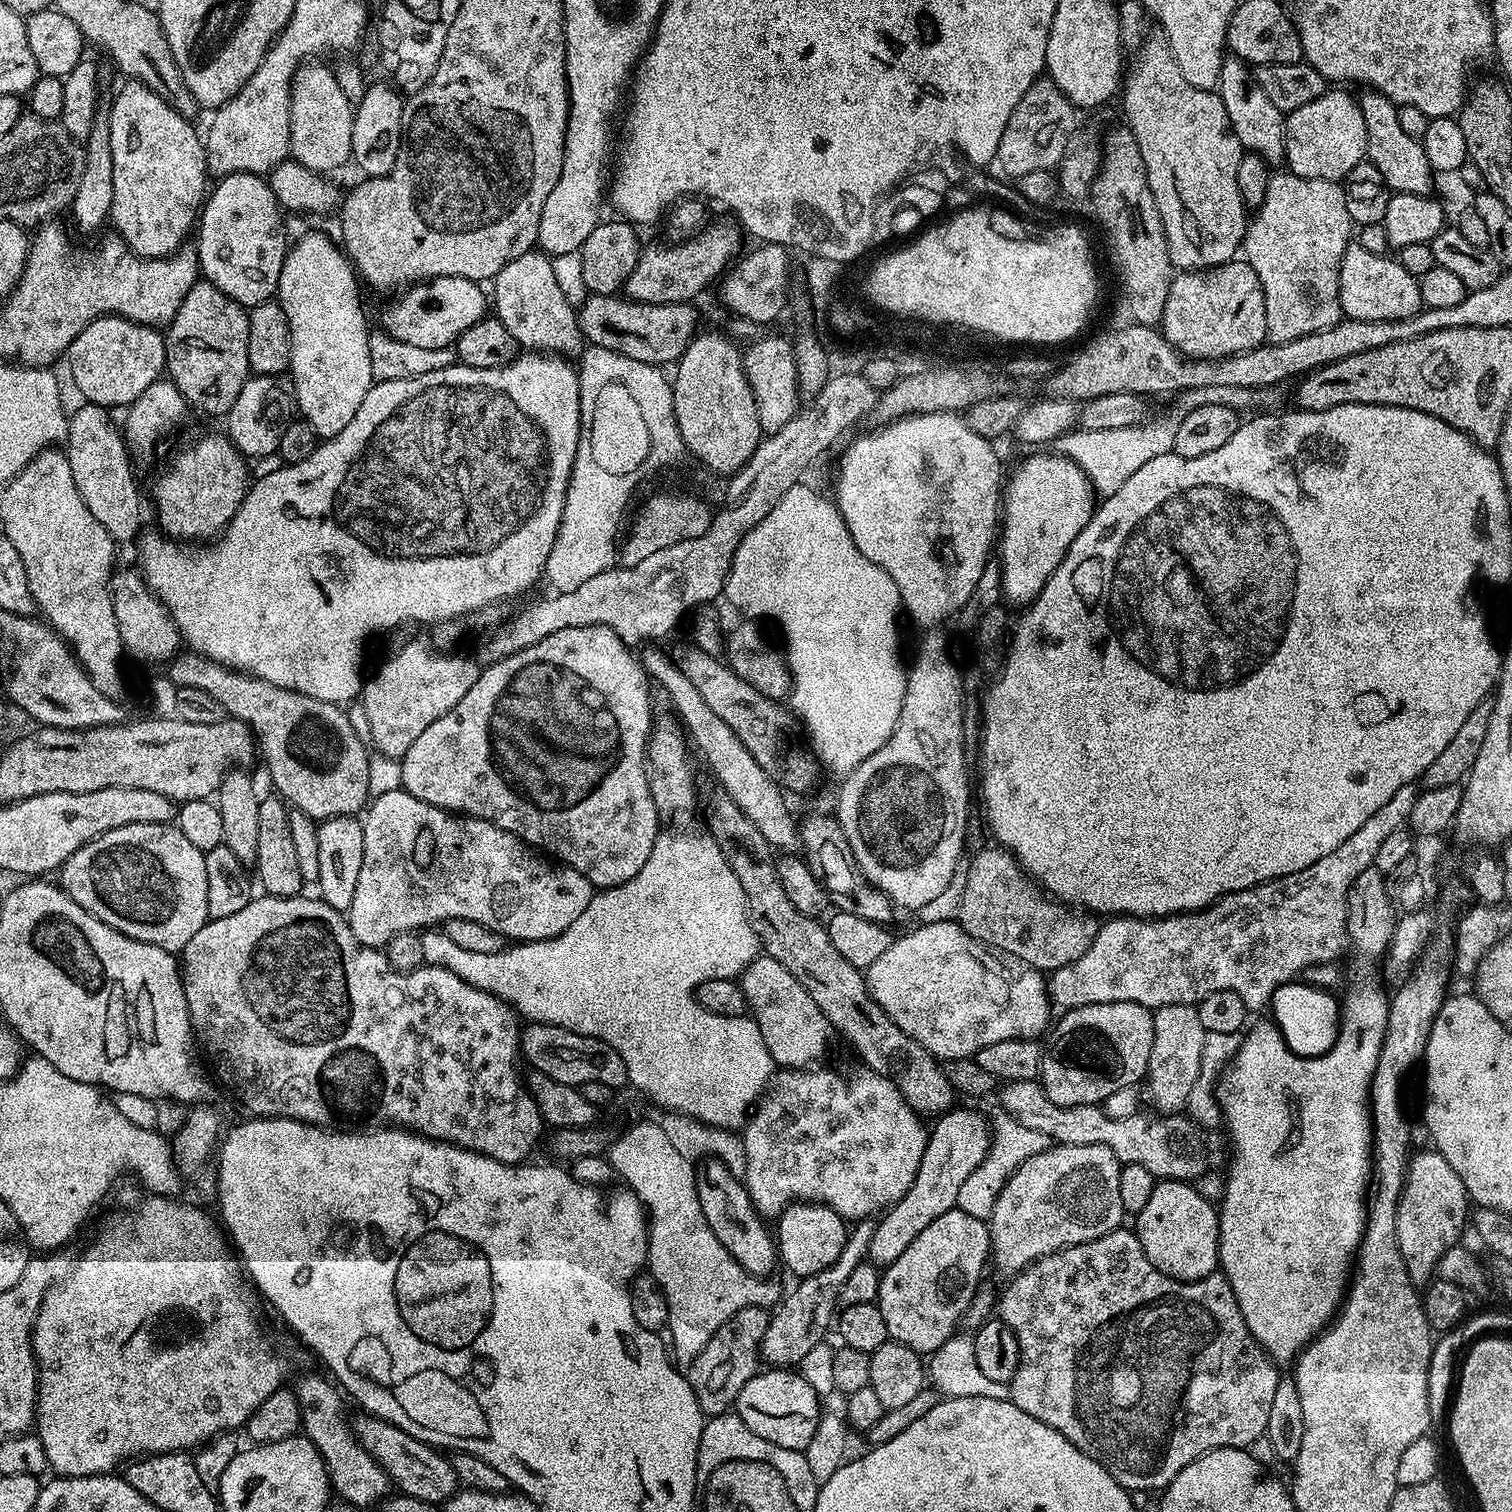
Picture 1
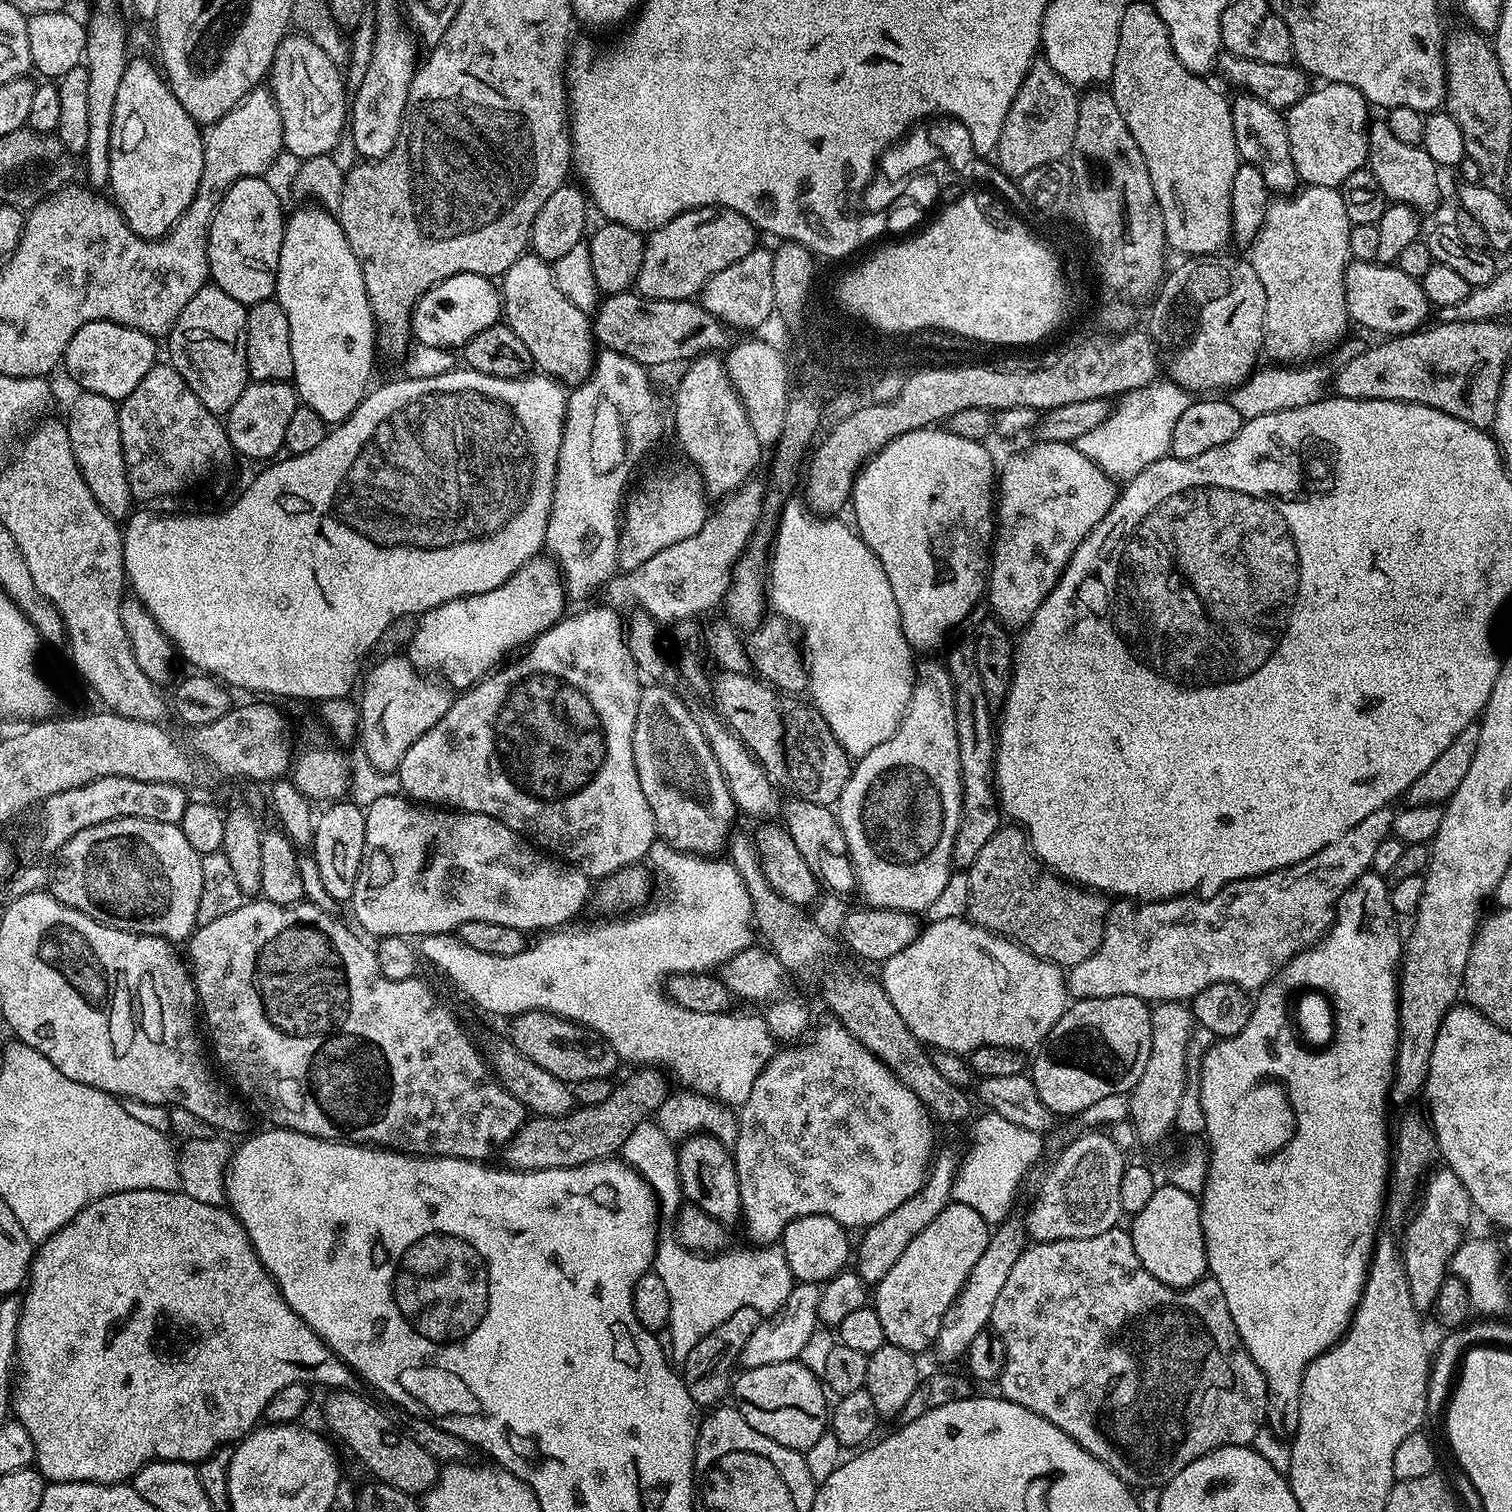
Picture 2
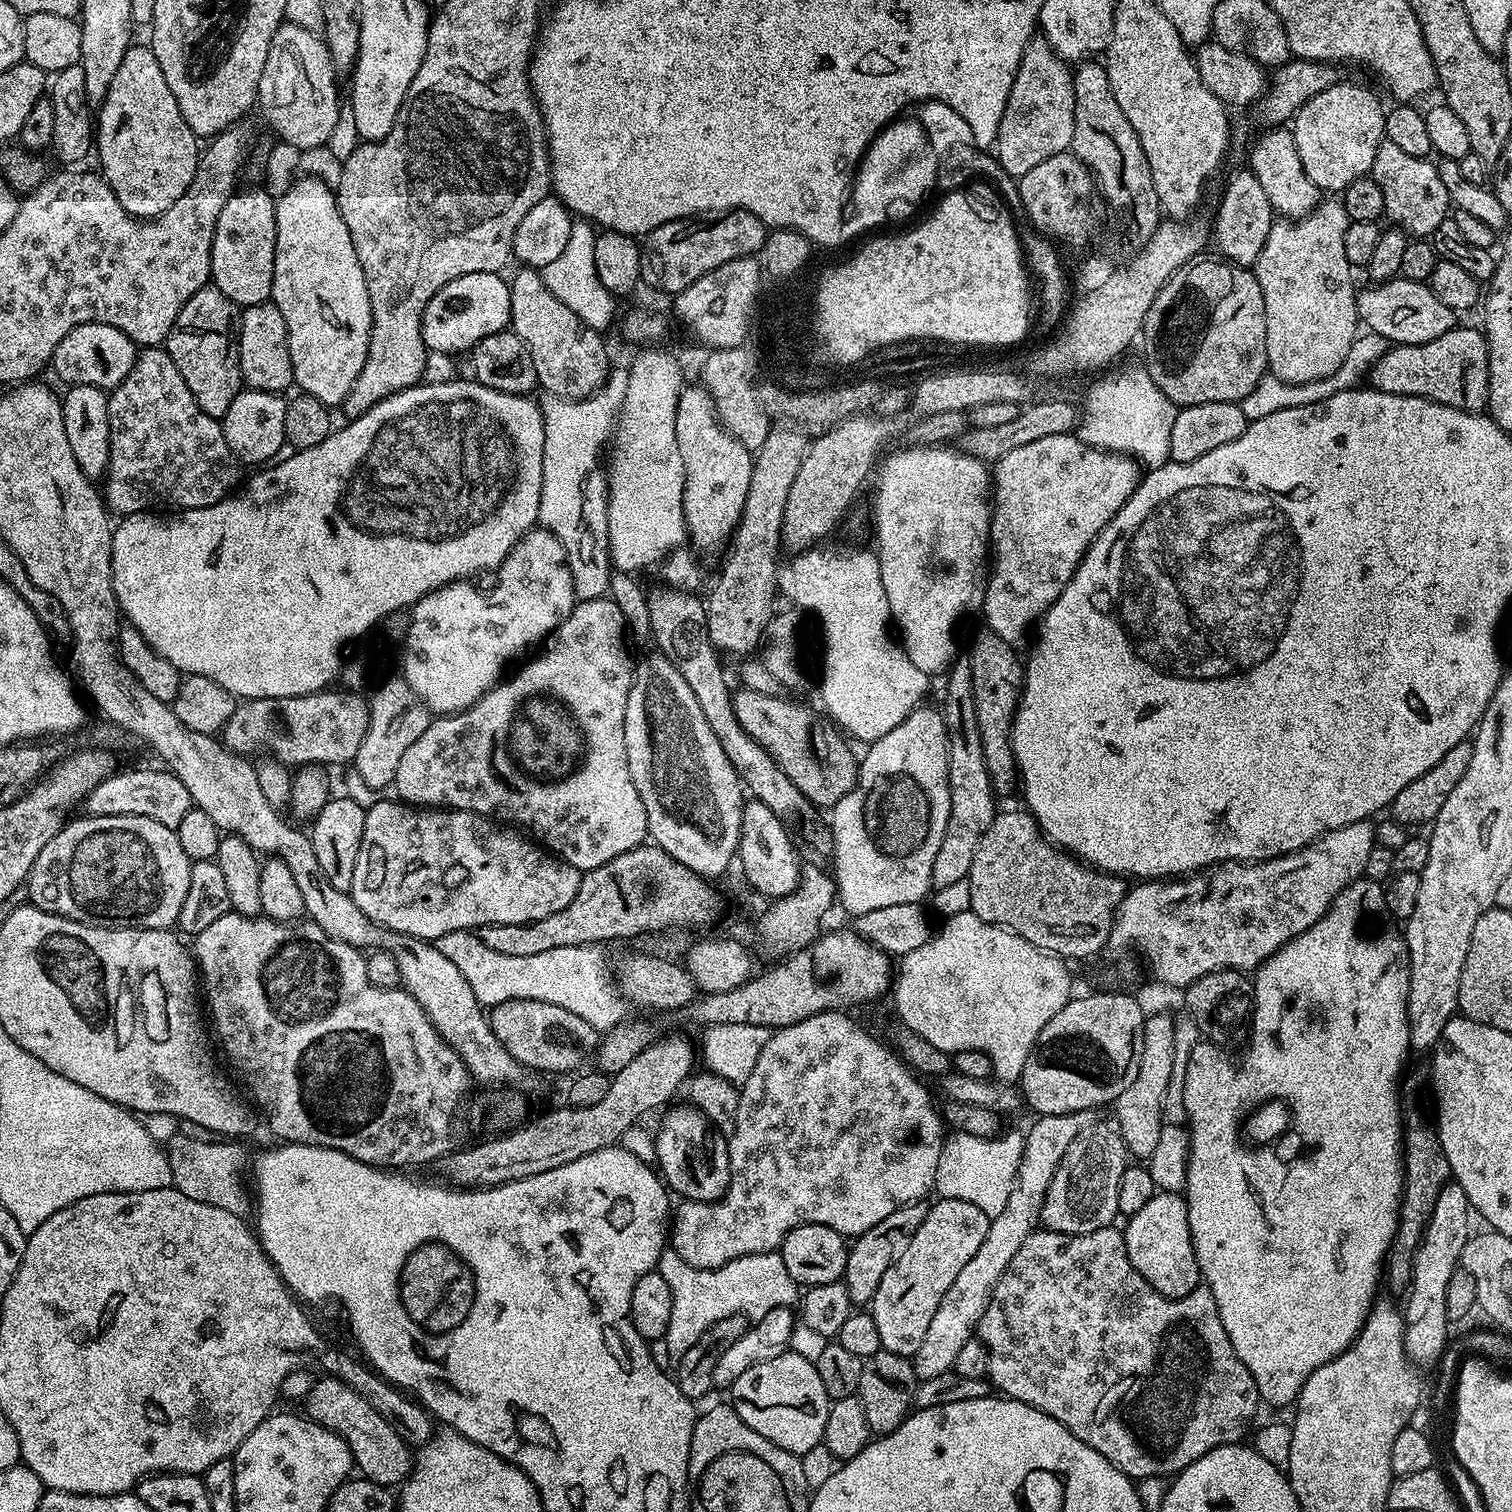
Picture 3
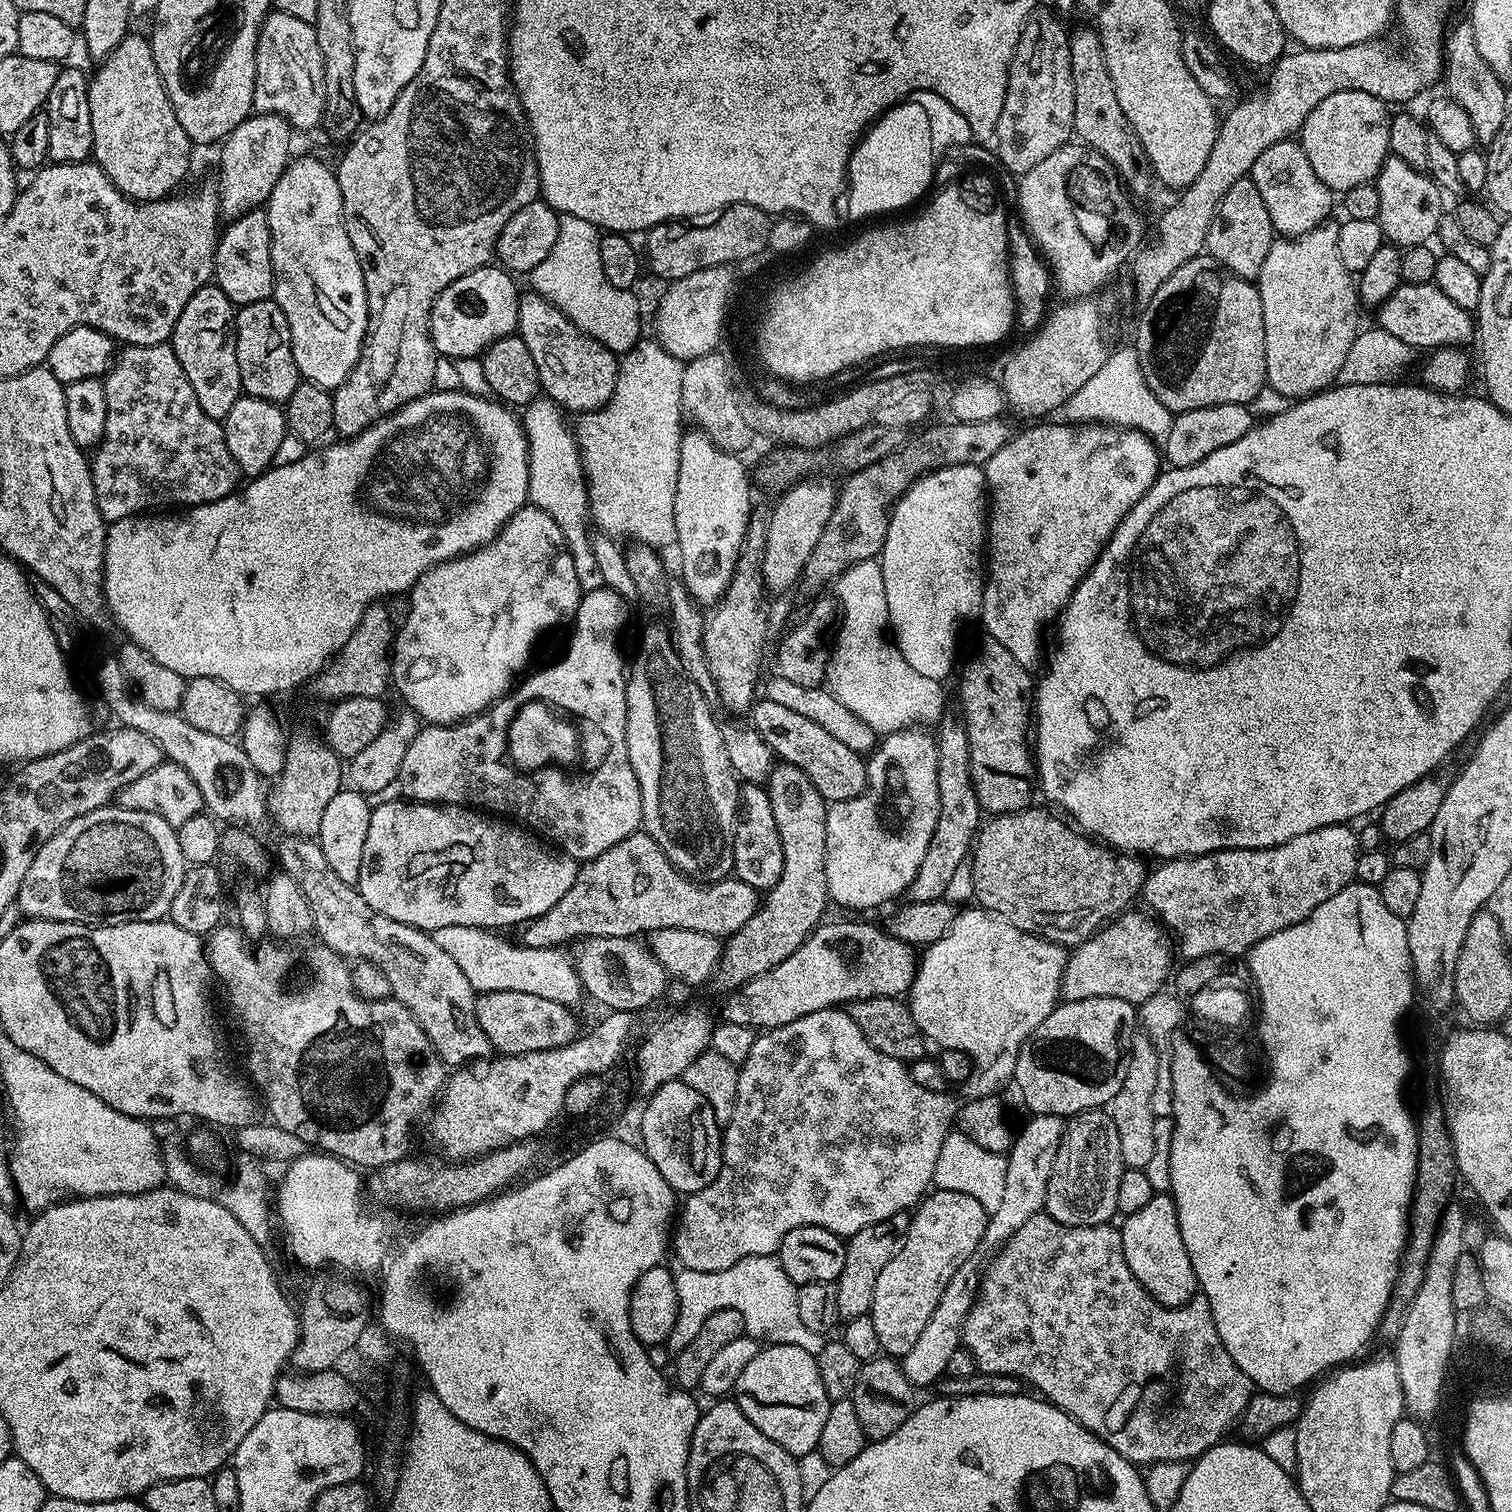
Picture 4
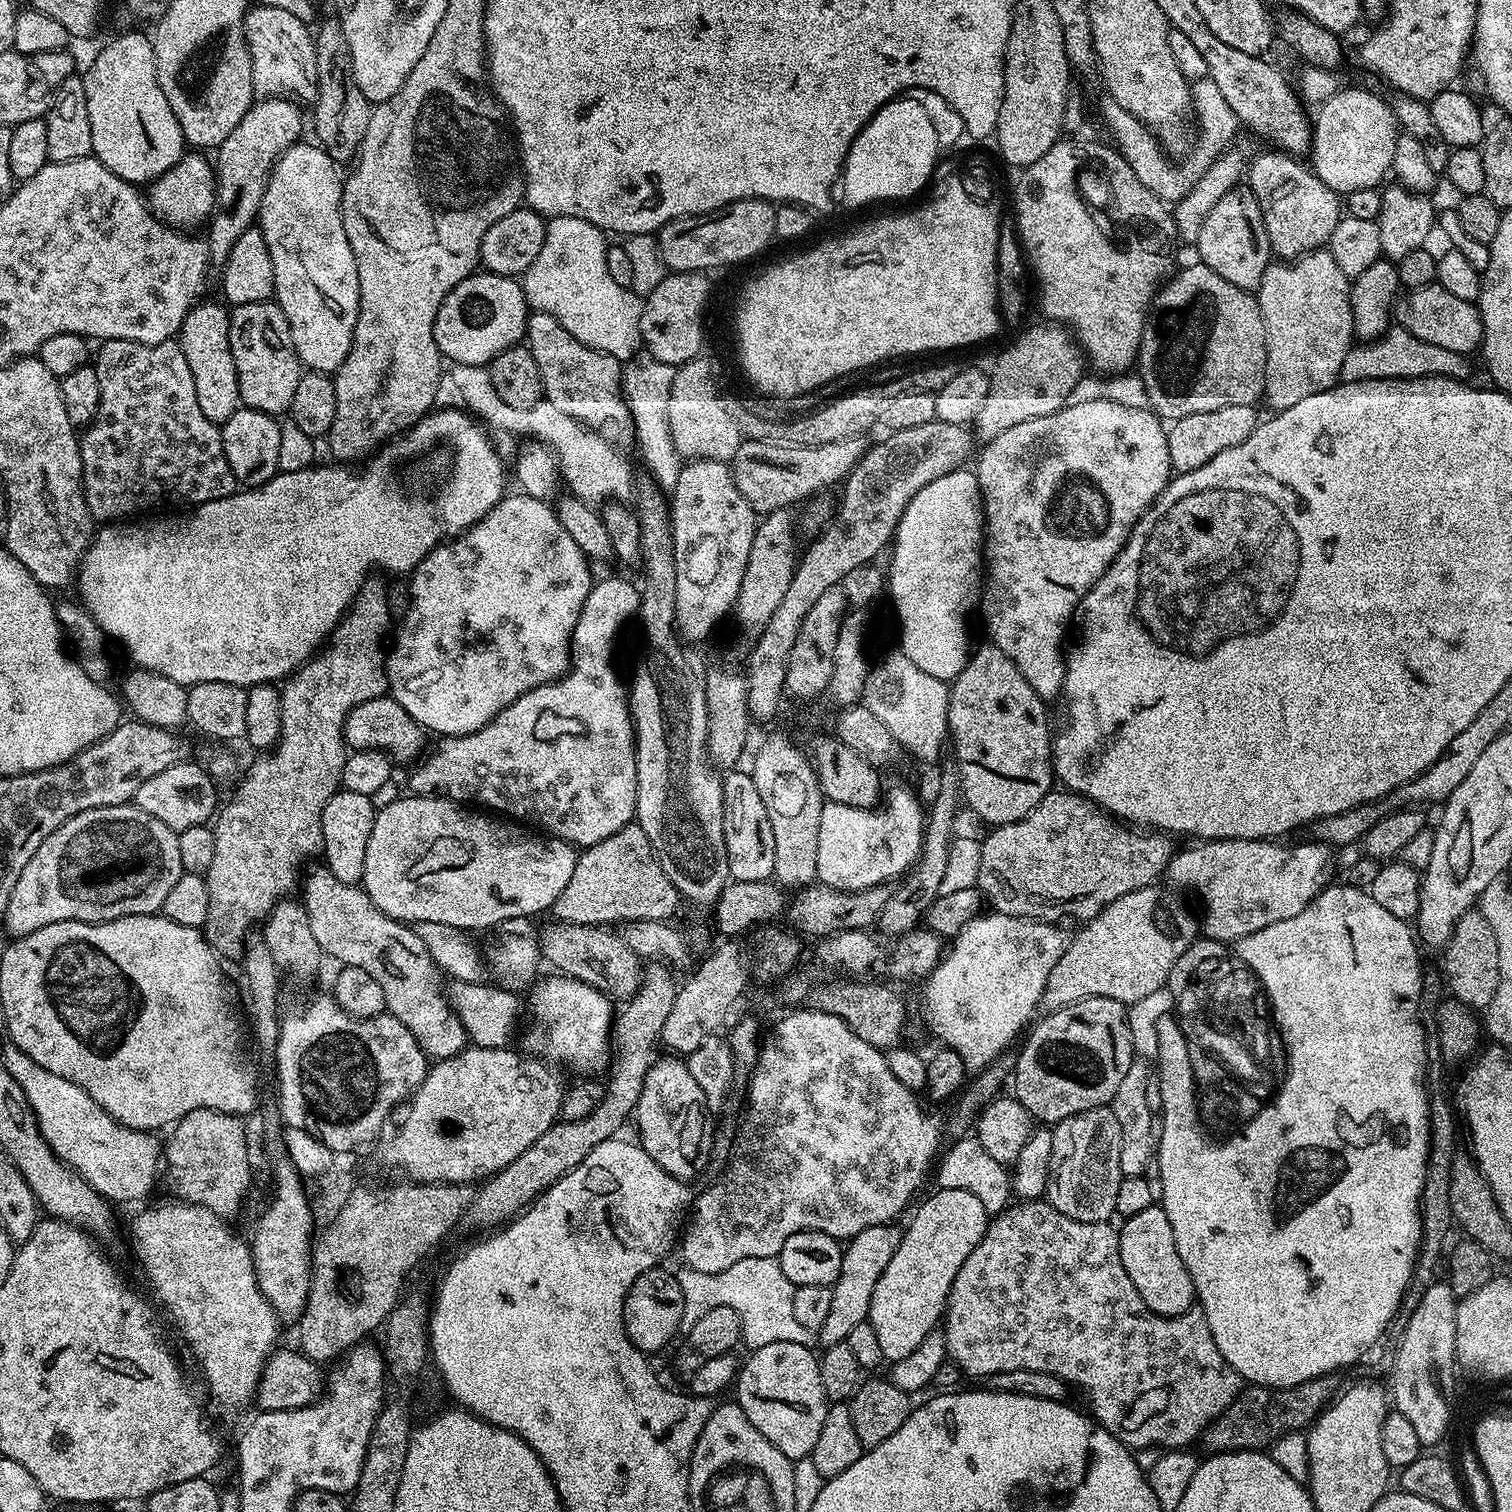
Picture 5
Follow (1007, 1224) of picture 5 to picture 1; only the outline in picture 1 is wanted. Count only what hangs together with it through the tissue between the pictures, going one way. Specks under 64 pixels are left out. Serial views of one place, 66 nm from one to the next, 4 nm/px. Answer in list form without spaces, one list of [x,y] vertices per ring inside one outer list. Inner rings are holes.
[[[1121,1226],[1114,1232],[1102,1234],[1102,1238],[1063,1248],[1029,1264],[1024,1271],[1016,1273],[1005,1283],[1008,1285],[1004,1293],[998,1296],[998,1316],[1014,1332],[1020,1351],[1020,1361],[1010,1381],[1012,1404],[1018,1406],[1018,1410],[1026,1410],[1030,1418],[1038,1418],[1038,1422],[1046,1422],[1046,1426],[1058,1430],[1058,1434],[1082,1450],[1082,1454],[1102,1465],[1123,1488],[1136,1493],[1148,1492],[1151,1488],[1167,1488],[1183,1468],[1190,1466],[1190,1462],[1202,1454],[1213,1452],[1215,1448],[1251,1449],[1264,1436],[1270,1418],[1270,1406],[1274,1403],[1274,1394],[1282,1374],[1278,1372],[1276,1361],[1261,1349],[1250,1334],[1242,1318],[1242,1310],[1238,1310],[1234,1290],[1230,1290],[1230,1282],[1224,1275],[1213,1274],[1191,1282],[1171,1280],[1153,1266],[1150,1258],[1146,1258],[1135,1231],[1128,1229],[1127,1232],[1126,1229]]]

